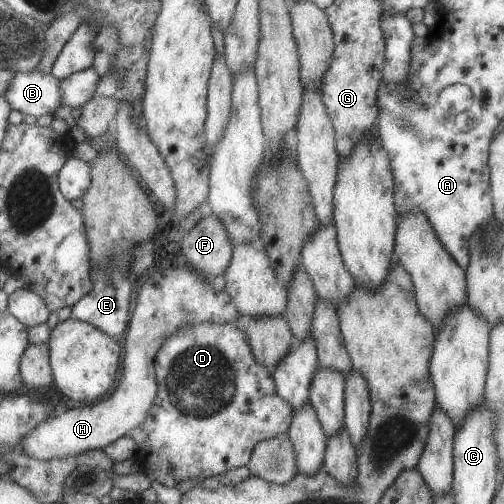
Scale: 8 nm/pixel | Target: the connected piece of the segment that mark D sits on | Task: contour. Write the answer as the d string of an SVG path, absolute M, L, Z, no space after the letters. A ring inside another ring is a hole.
M195 322L195 324L187 324L187 326L181 326L177 332L173 332L165 342L163 346L157 350L155 354L155 376L157 382L157 392L155 398L153 398L153 404L149 409L147 418L143 419L143 422L139 426L135 426L133 430L128 432L129 438L135 441L137 446L137 454L133 456L133 462L136 466L140 467L140 472L151 474L154 480L163 486L174 487L187 480L187 478L204 479L207 477L217 478L221 473L239 466L246 466L249 462L251 450L257 442L261 440L267 440L267 438L273 438L273 436L279 436L283 432L287 432L292 416L292 406L283 400L276 391L275 384L271 378L271 374L267 372L267 368L263 364L259 364L255 358L253 358L249 344L247 344L247 336L245 336L243 323L238 324L215 324L214 322Z

